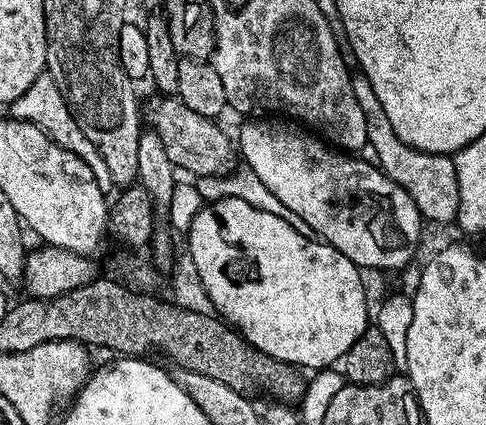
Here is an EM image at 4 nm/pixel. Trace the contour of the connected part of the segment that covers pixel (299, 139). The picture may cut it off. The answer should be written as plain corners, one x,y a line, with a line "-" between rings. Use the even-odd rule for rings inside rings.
284,120
268,121
272,122
248,122
240,130
238,154
243,161
244,158
248,161
245,162
247,169
253,170
258,180
262,180
262,184
266,184
266,188
270,188
270,192
274,192
274,196
278,196
278,200
290,208
290,212
298,212
298,216
306,220
309,231
317,239
342,252
342,256
349,258
354,265
378,268
385,272
410,265
420,246
422,219
407,192
397,182
386,177
383,170
371,161
363,162
360,156
337,152
315,133
299,125

